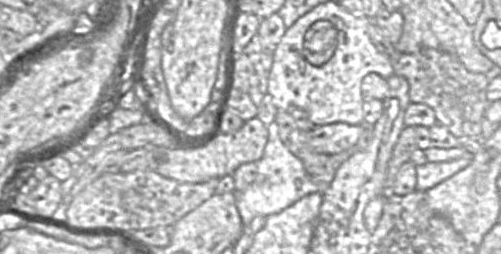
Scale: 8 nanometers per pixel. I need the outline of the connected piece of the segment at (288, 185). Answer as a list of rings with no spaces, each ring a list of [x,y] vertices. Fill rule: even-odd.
[[[273,121],[268,125],[268,141],[264,148],[263,156],[257,164],[257,177],[254,182],[243,192],[236,193],[236,208],[242,220],[243,227],[248,226],[257,216],[276,214],[291,206],[302,197],[311,193],[323,194],[332,182],[337,169],[355,152],[366,147],[371,138],[371,127],[366,127],[357,144],[341,153],[331,155],[326,163],[323,175],[310,177],[302,161],[283,144],[279,136],[278,124]]]

